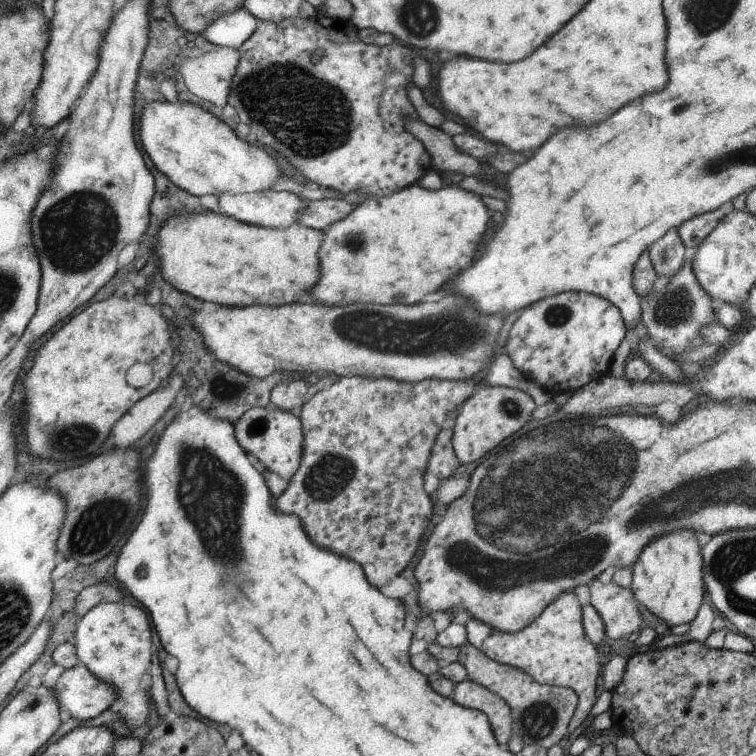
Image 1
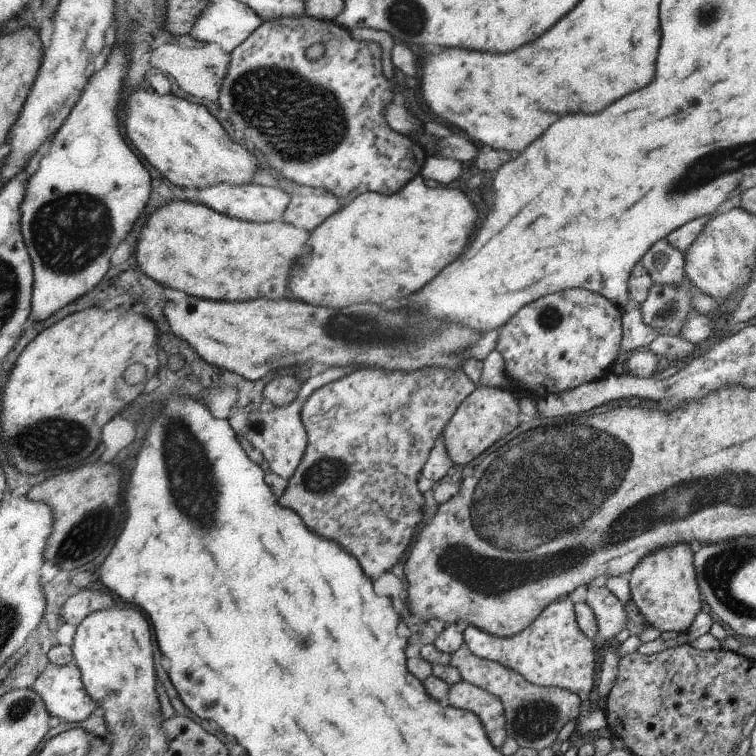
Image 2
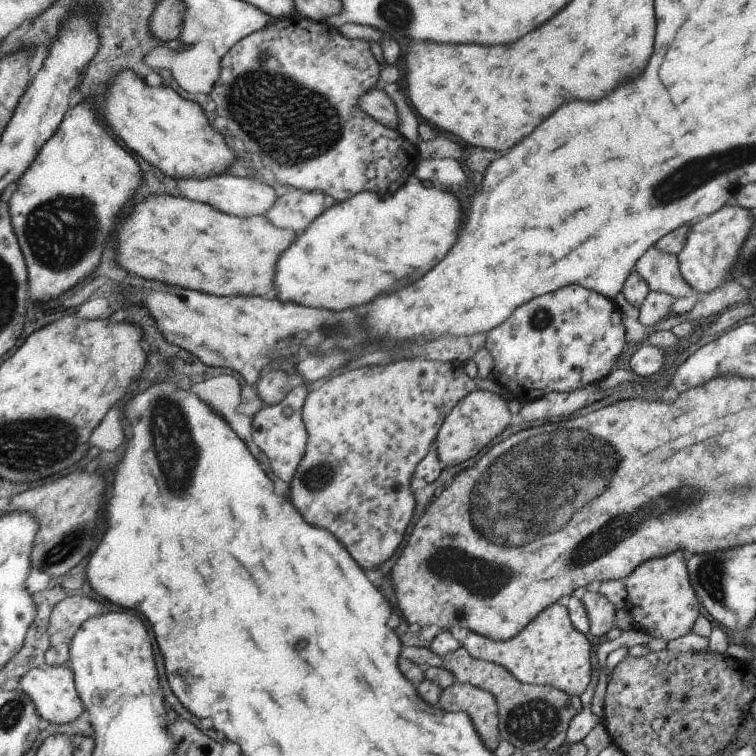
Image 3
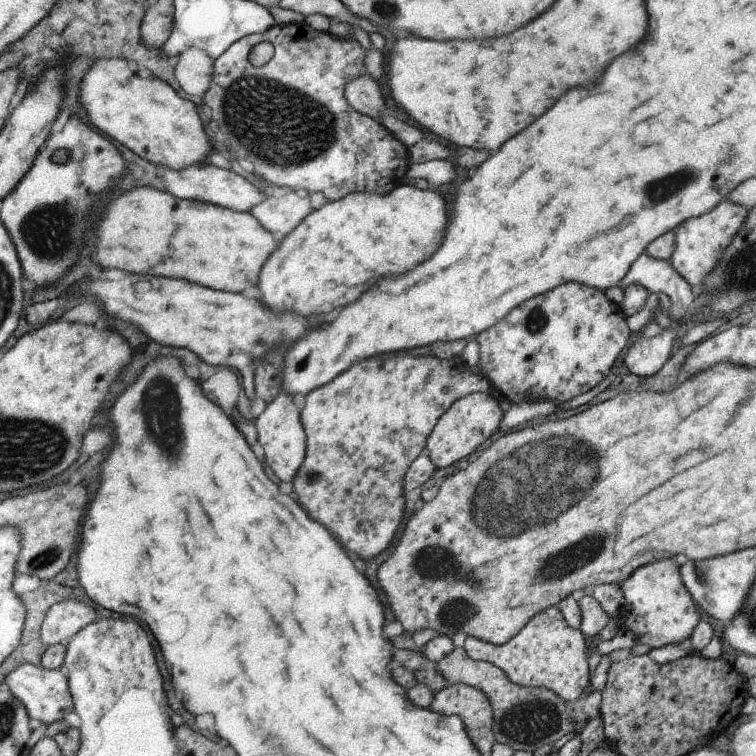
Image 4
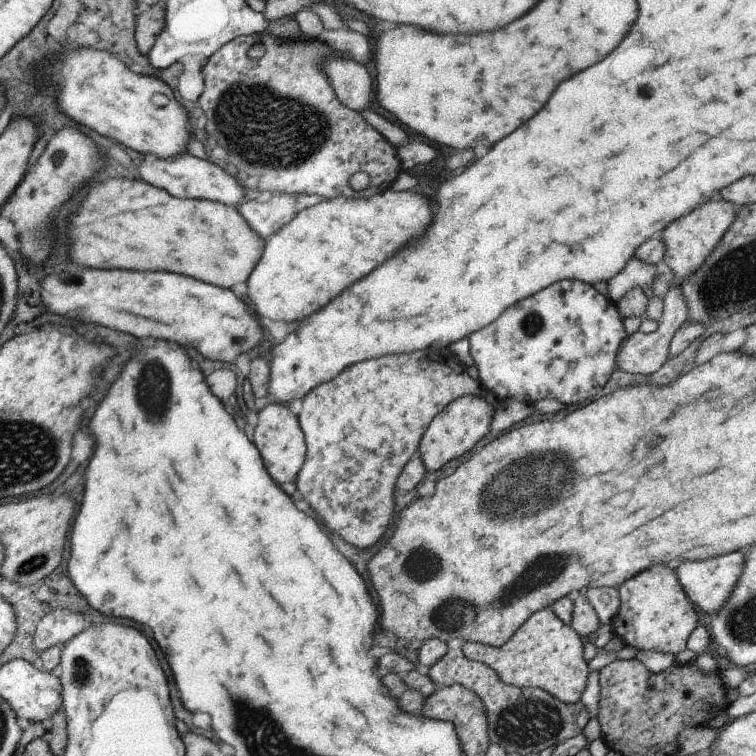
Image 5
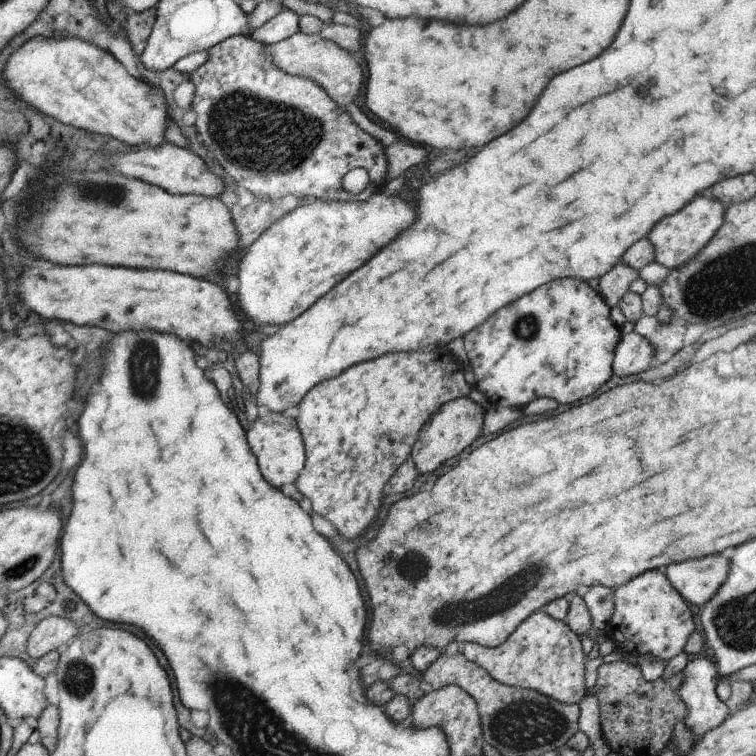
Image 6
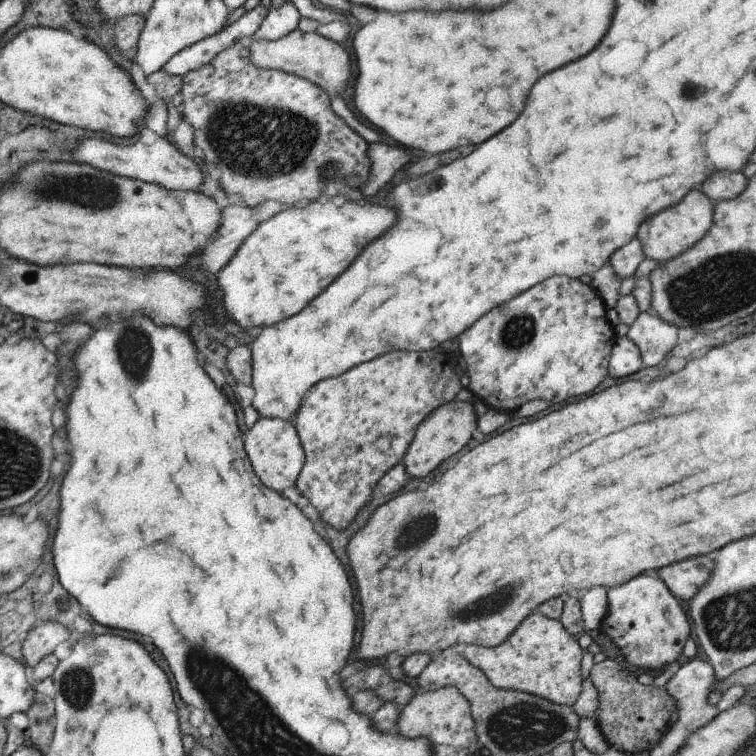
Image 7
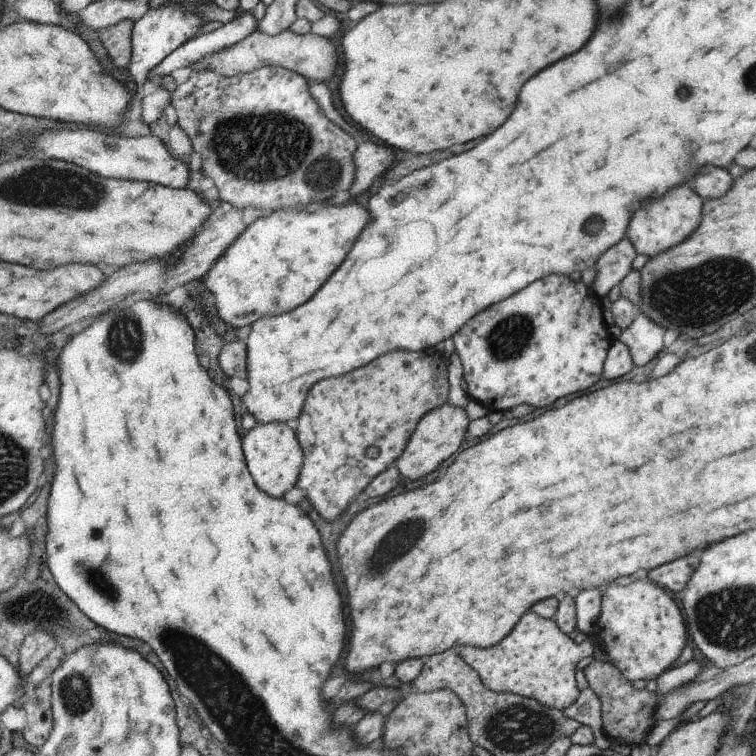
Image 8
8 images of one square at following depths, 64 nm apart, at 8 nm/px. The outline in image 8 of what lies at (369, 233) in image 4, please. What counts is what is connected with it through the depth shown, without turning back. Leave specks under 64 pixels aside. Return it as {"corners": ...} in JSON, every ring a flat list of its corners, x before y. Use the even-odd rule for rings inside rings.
{"corners":[[356,201,343,206,333,206,330,203,317,204,318,208,309,212,307,209,280,209,270,216,256,220,239,237,231,243,226,254,212,266,208,276,204,278,204,286,216,296,218,312,222,320,234,328,250,326,258,318,276,316,290,312,310,300,316,290,328,280,334,270,338,270,340,262,346,258,350,246,358,240,360,232,370,222,370,212]]}

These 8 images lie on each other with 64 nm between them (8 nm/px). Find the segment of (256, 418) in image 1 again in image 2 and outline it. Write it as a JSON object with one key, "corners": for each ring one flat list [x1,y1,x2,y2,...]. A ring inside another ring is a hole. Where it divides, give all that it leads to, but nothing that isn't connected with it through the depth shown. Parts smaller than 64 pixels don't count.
{"corners":[[329,367,324,368,324,372,316,374,316,376,310,376,310,380,304,382,304,386,300,389,299,394,294,402,289,405,275,407,274,410,268,412,252,411,248,416,248,426,240,430,240,434,254,446,262,452,262,456,266,458,266,462,270,464,272,472,276,472,278,476,290,480,298,468,304,451,307,445,307,432,303,422,301,421,301,408,306,402,307,398,318,390,320,386,331,383,332,381,350,374,354,368,352,367]]}

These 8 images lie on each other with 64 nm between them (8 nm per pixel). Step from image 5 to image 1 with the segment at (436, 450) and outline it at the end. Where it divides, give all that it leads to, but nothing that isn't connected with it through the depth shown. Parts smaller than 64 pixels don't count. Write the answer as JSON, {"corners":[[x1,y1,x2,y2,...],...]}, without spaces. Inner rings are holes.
{"corners":[[484,384,475,395,472,394,463,402,455,418,452,444,462,466,470,468,473,462,516,434,526,422,532,420,536,407,532,397,522,390]]}

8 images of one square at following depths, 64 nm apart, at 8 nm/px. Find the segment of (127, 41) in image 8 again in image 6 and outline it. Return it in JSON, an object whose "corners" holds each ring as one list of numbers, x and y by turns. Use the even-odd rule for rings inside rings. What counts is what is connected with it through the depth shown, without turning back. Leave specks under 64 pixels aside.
{"corners":[[157,8,139,13,129,13,127,21,123,22,124,32,135,51,141,55,147,47,147,42,157,19]]}

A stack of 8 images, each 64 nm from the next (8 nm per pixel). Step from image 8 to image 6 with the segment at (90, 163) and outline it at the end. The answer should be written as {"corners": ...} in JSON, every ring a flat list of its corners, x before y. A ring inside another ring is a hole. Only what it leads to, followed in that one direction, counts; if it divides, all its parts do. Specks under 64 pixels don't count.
{"corners":[[169,142,156,148,142,145,140,152,112,156,112,162,116,164,118,172,122,172,127,177,138,178,151,185,156,184,164,190,170,190,170,194,198,194,203,197,220,197,224,194,226,188,230,190,232,187,226,185,222,177,210,170,204,161,200,154,195,154,193,151,174,144,170,146]]}

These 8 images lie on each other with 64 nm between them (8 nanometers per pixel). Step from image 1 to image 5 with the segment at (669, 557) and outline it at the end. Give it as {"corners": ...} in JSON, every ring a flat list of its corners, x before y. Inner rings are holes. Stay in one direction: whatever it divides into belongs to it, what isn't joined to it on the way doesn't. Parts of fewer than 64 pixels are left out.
{"corners":[[666,564,650,566,623,582,618,590,621,603,611,625,614,636,620,637,624,646,676,655,687,648,688,639,699,622,696,610,688,600,674,570]]}

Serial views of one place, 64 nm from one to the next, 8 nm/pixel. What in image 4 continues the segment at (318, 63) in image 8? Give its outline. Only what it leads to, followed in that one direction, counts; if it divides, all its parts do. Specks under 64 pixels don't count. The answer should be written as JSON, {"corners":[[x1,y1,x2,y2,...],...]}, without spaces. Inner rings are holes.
{"corners":[[370,74,349,79,345,86,345,95,349,105,363,115,380,121,386,110,386,100,380,86]]}

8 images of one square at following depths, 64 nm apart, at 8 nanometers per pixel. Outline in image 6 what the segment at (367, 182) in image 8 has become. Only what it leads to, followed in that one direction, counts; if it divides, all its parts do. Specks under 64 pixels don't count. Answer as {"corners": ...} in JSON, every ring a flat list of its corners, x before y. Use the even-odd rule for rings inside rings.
{"corners":[[398,141,385,147,385,153,389,162,385,184,396,177,405,175,404,172,415,167,416,164,422,164,428,156,428,152,422,146,414,146,410,142]]}

